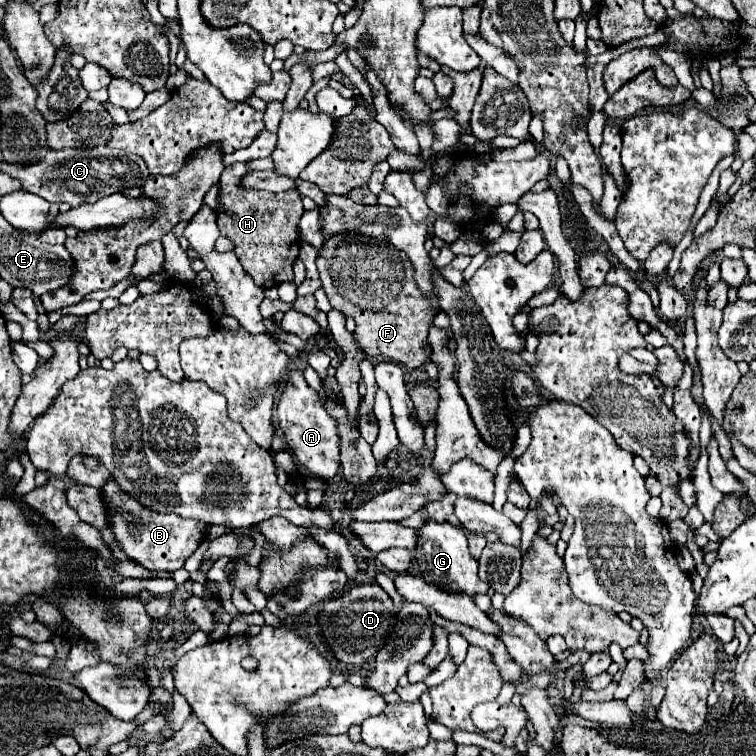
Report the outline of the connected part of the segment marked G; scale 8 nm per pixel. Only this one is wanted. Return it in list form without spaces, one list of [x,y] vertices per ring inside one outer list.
[[[427,519],[421,527],[421,539],[417,539],[417,547],[413,549],[413,559],[419,565],[419,573],[427,583],[435,583],[445,591],[461,591],[467,595],[487,593],[489,585],[477,577],[477,561],[469,555],[467,535],[449,523],[437,523],[435,519]]]

